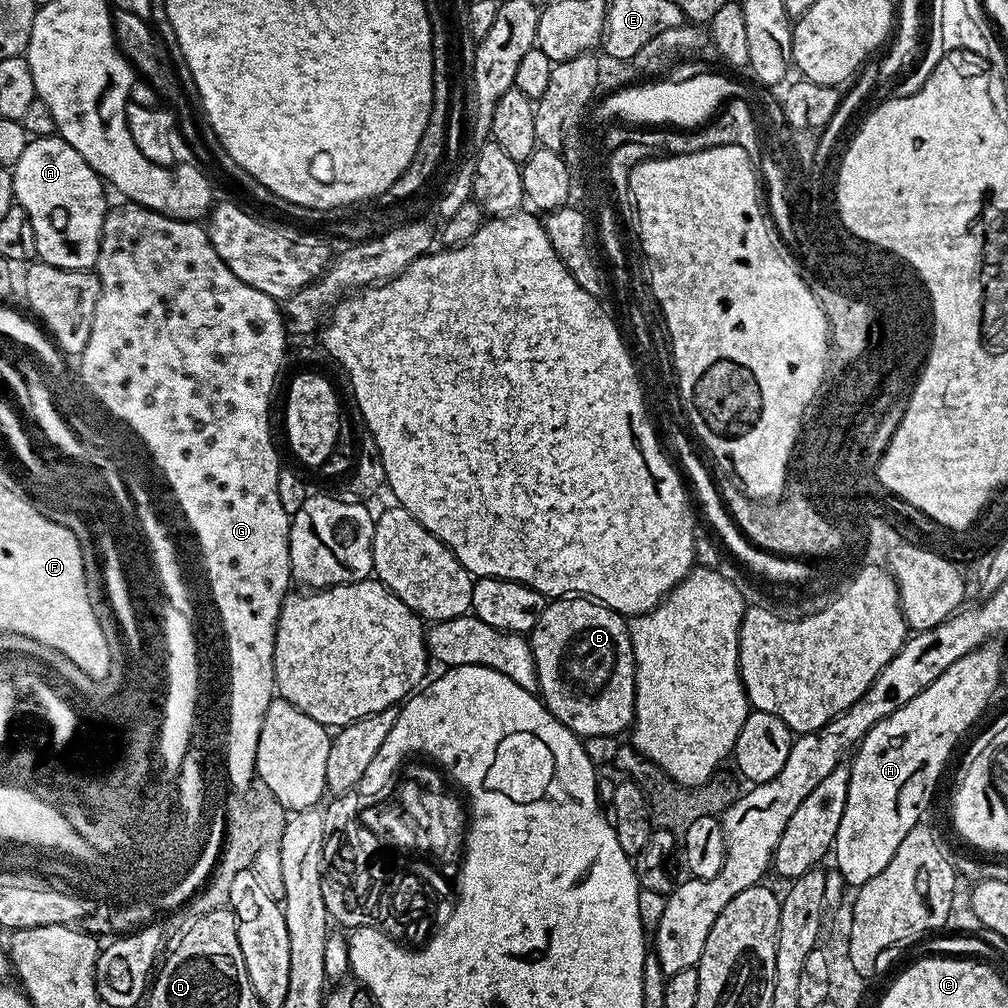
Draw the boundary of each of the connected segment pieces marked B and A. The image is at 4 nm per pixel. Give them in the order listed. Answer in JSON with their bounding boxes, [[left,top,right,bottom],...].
[[530,594,636,738],[10,135,109,270]]

